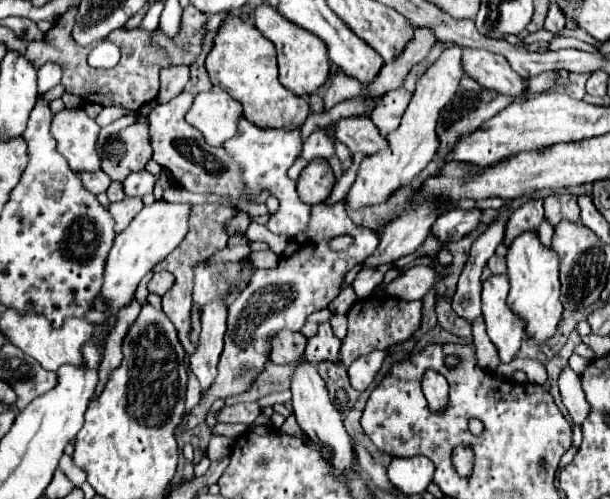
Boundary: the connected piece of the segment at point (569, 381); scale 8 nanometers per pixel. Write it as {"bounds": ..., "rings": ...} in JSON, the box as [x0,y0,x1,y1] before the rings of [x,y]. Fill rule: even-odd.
{"bounds":[559,366,589,426],"rings":[[[569,366],[559,376],[559,390],[561,390],[561,398],[563,398],[565,408],[567,408],[569,416],[573,418],[573,424],[581,426],[581,422],[587,418],[589,404],[585,400],[583,390],[581,390],[581,378]]]}

